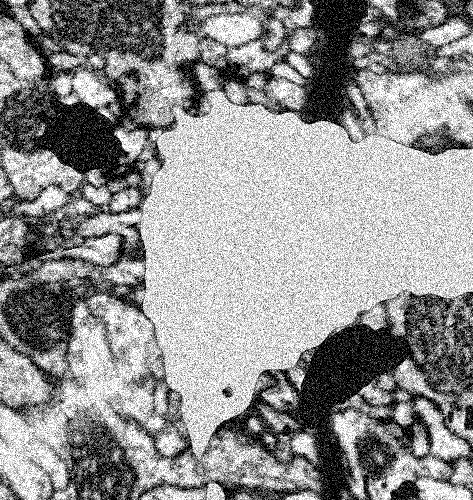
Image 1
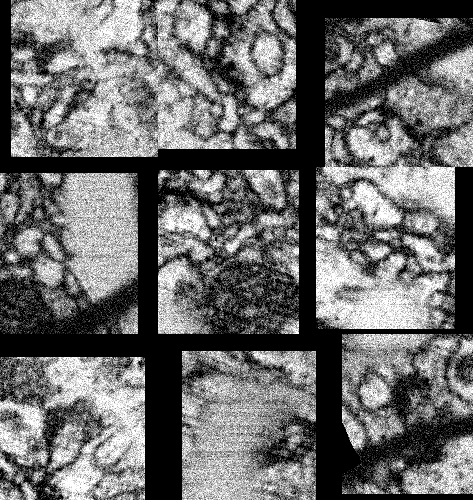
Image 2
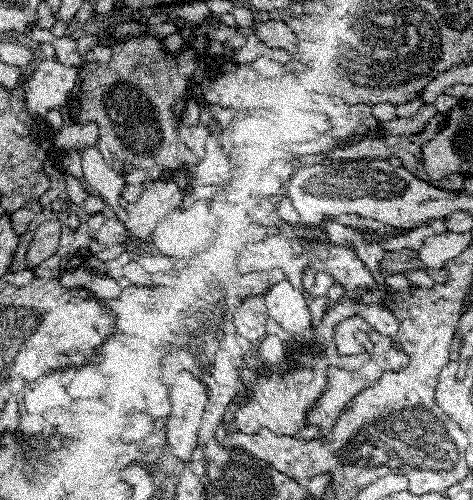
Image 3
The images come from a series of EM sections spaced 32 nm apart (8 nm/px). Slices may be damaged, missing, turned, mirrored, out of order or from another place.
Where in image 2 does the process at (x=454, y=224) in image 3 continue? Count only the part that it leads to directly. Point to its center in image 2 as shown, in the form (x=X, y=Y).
(x=374, y=392)

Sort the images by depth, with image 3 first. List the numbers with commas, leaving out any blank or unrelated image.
3, 1, 2

